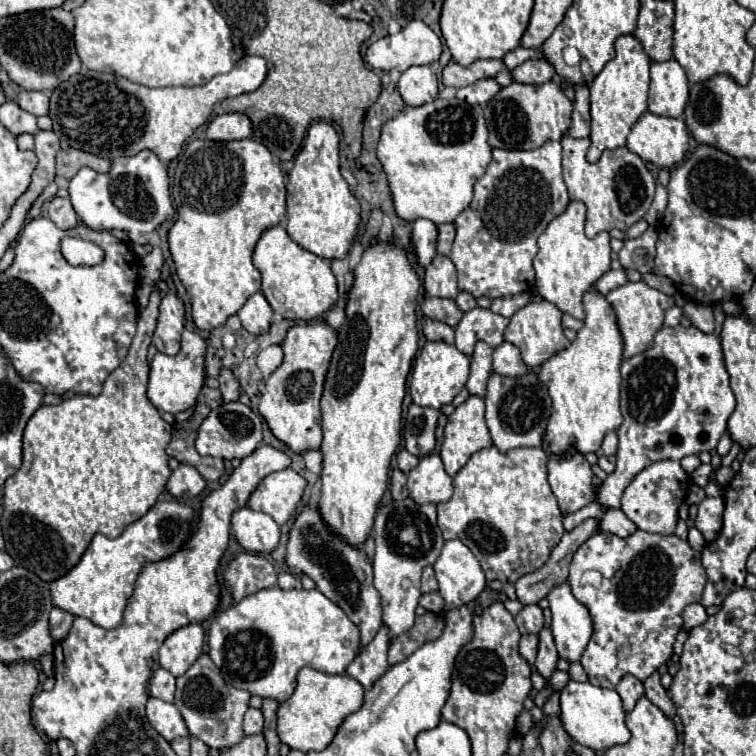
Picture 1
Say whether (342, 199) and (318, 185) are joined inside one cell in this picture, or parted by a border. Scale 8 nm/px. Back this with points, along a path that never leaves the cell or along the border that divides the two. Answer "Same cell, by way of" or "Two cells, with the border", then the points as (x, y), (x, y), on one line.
Same cell, by way of (334, 193)

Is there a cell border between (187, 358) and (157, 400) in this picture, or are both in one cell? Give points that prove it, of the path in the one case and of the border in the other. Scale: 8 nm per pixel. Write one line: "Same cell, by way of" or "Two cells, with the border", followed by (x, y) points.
Same cell, by way of (178, 377), (161, 400)

